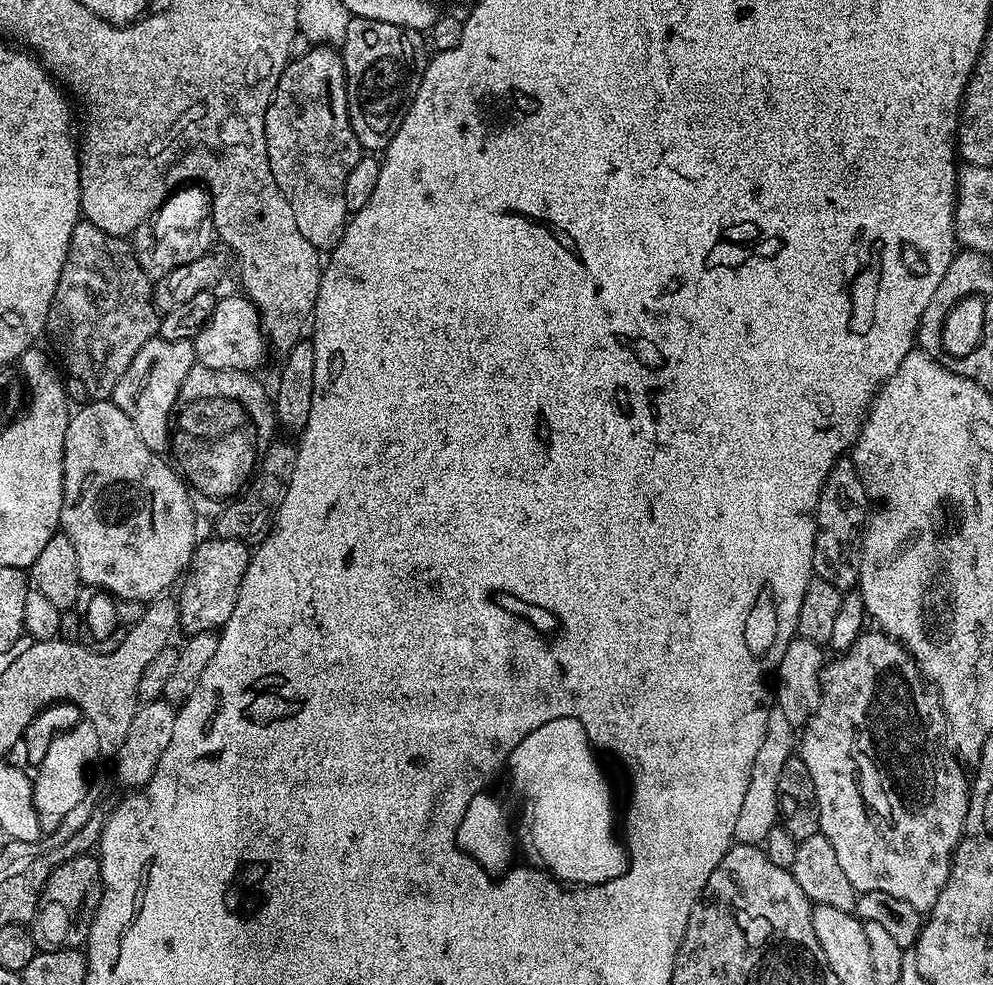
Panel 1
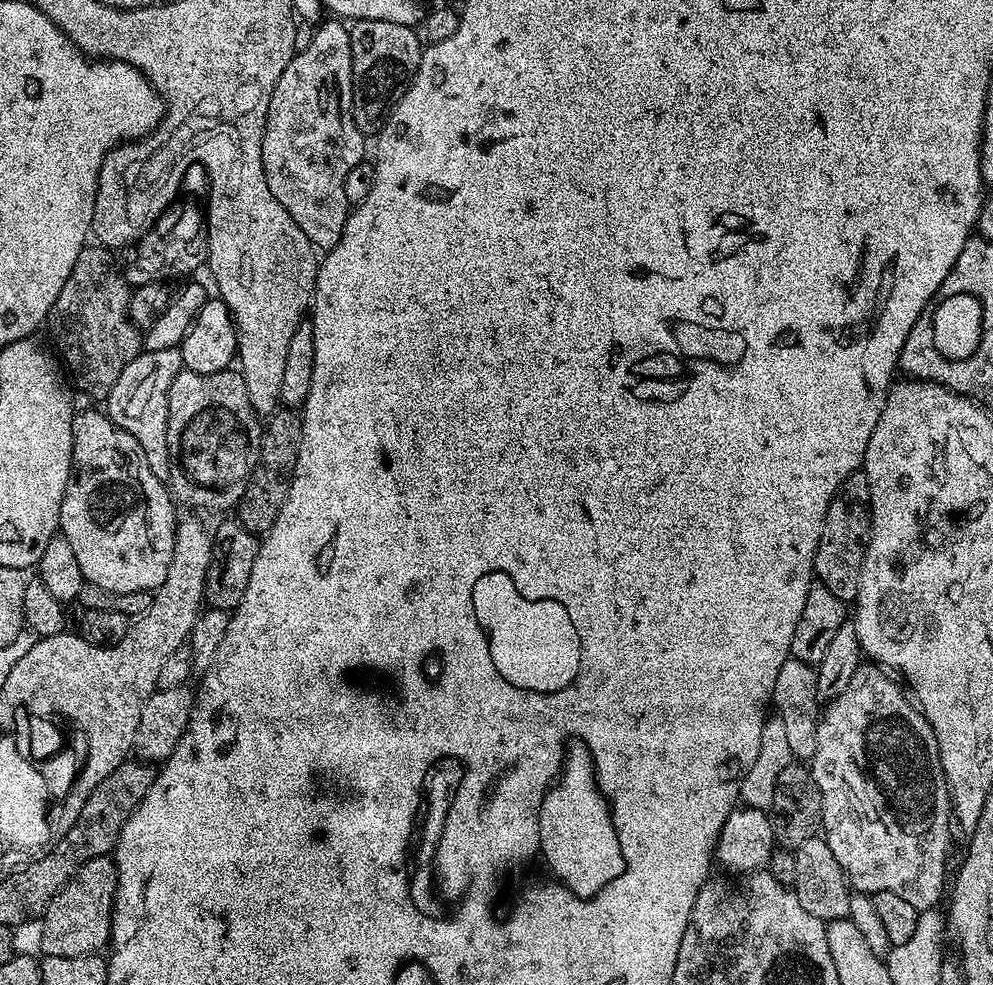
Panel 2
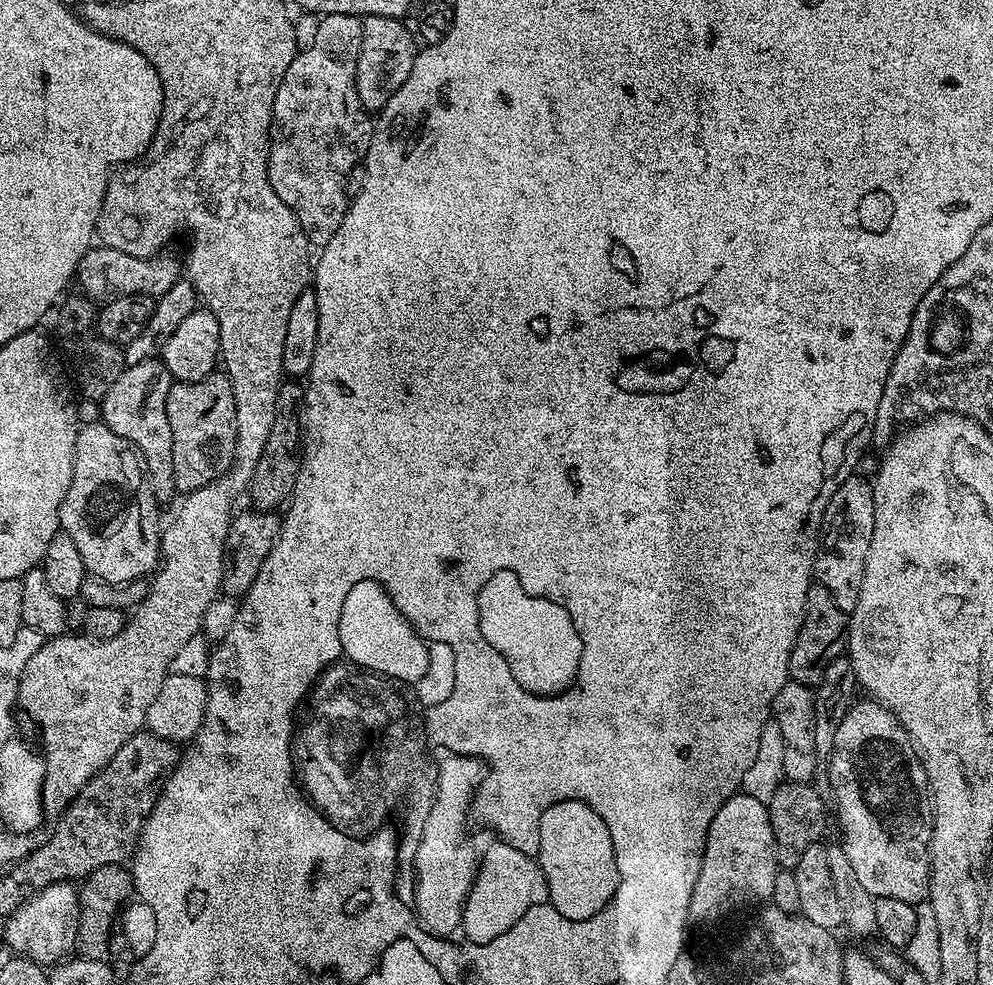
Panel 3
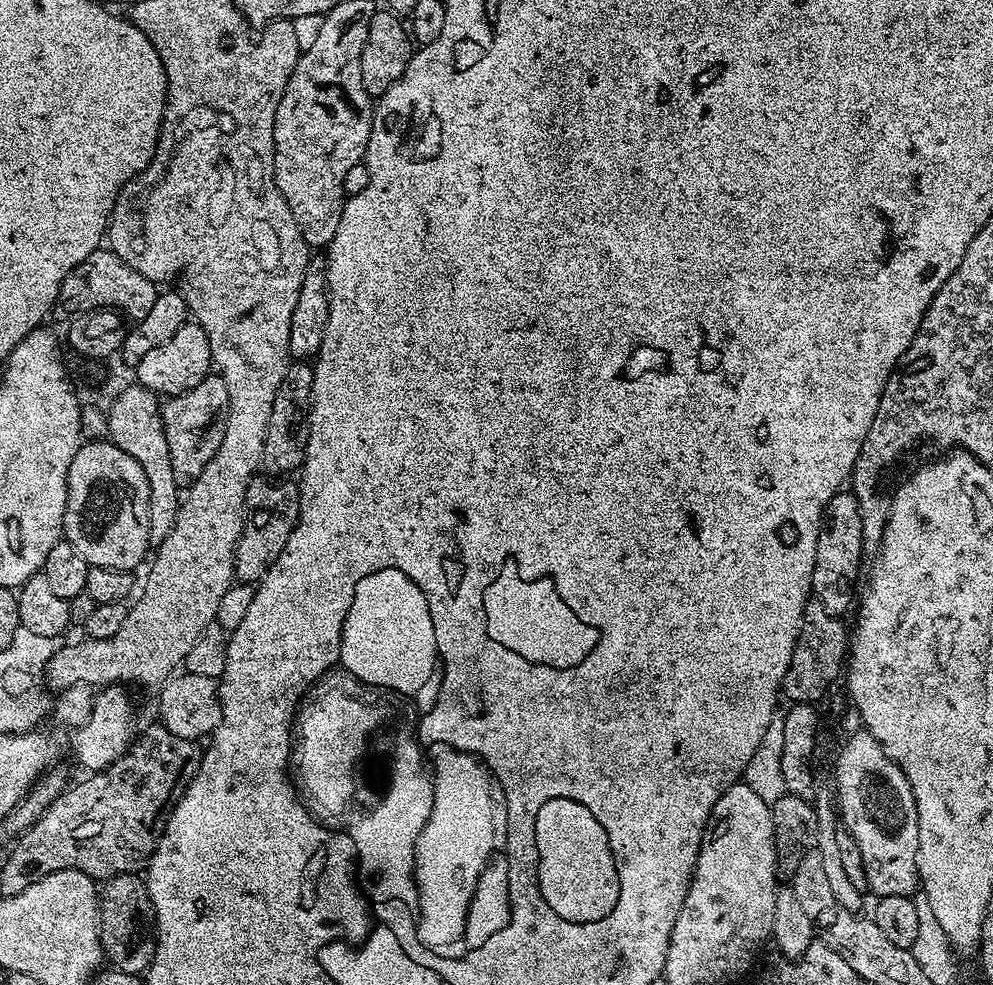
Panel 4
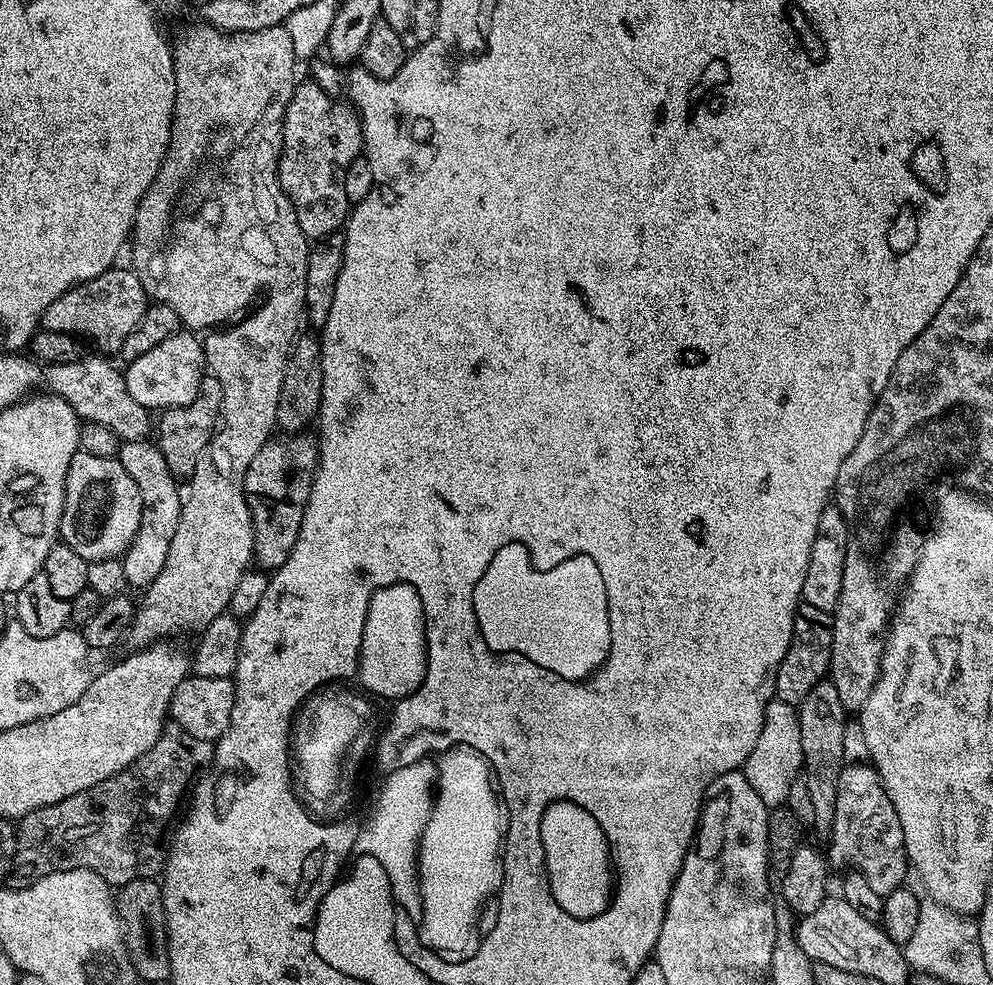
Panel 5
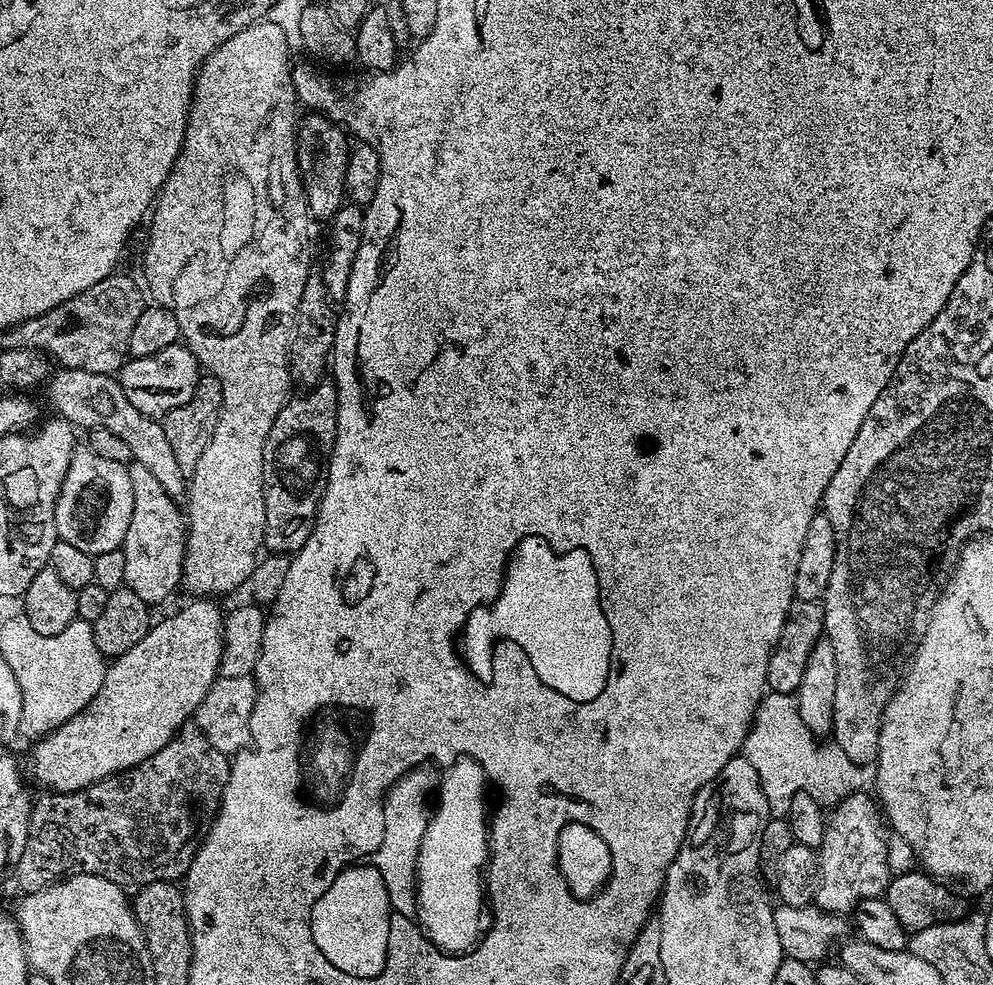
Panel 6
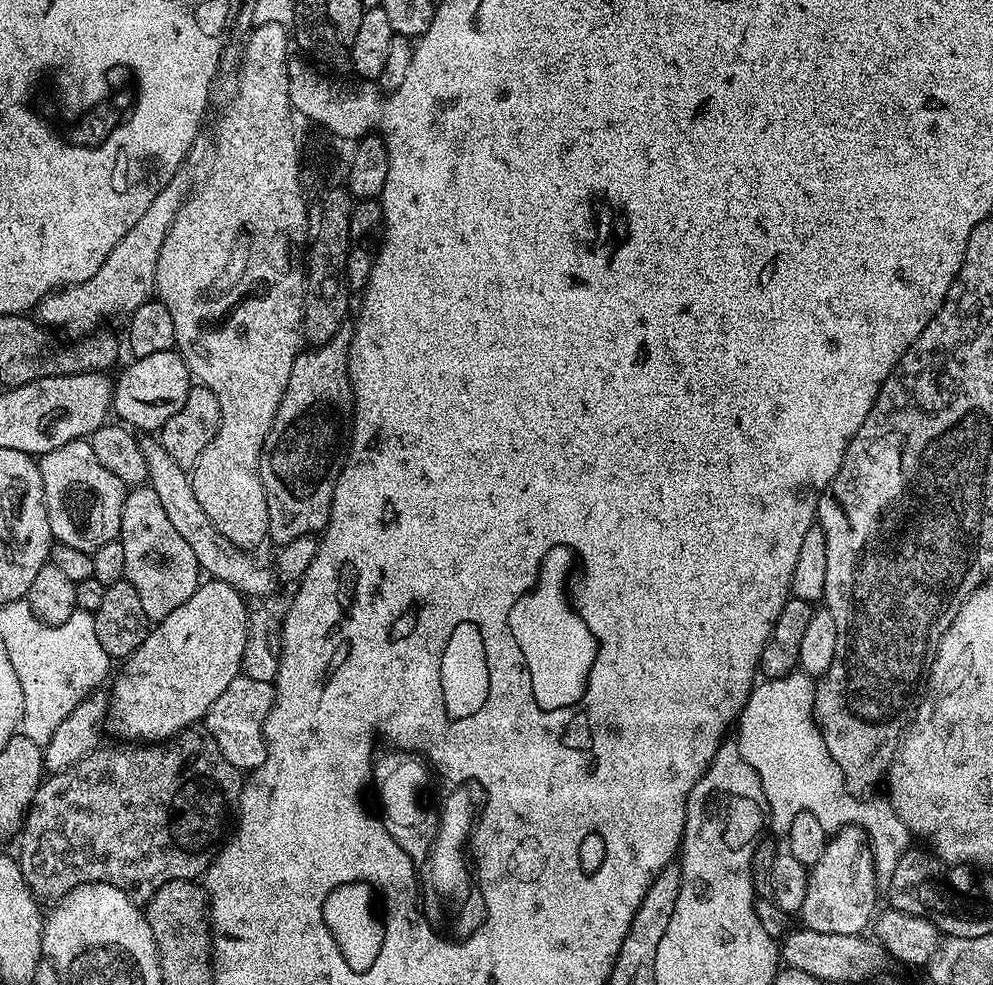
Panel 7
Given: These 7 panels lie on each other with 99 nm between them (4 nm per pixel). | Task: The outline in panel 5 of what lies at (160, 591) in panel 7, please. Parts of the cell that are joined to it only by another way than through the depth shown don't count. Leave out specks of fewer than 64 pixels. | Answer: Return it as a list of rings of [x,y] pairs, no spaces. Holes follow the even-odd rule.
[[[151,439],[123,441],[118,459],[122,470],[126,470],[126,474],[130,474],[130,478],[134,478],[134,482],[142,494],[142,522],[138,522],[138,534],[134,534],[134,542],[124,551],[122,559],[129,585],[133,589],[136,587],[139,590],[144,590],[154,582],[158,574],[162,573],[162,568],[166,563],[166,556],[170,551],[170,542],[173,541],[180,518],[182,488],[180,492],[179,486],[176,485],[179,484],[178,478],[170,470],[170,466],[166,466],[166,458],[162,458],[159,443],[153,442]]]

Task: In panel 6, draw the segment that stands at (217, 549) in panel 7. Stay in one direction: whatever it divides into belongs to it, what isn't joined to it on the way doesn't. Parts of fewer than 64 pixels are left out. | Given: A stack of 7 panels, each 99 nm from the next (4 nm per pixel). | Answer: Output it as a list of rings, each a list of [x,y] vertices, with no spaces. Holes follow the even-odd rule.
[[[60,368],[53,371],[46,381],[48,387],[48,400],[57,417],[63,418],[69,424],[80,430],[97,428],[110,430],[130,446],[132,460],[137,464],[146,466],[162,490],[174,498],[180,498],[186,492],[186,473],[178,466],[174,458],[174,450],[170,441],[166,439],[166,430],[163,423],[155,416],[142,414],[126,398],[126,390],[122,390],[119,379],[115,375],[92,374],[90,370],[74,370],[73,368]]]

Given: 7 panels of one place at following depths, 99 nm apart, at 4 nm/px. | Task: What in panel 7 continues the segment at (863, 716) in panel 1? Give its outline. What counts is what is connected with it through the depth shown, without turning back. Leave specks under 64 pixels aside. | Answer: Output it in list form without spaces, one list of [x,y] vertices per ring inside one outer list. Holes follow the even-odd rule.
[[[863,830],[833,832],[826,850],[822,850],[822,858],[811,865],[799,919],[804,919],[801,920],[803,927],[818,934],[861,935],[864,927],[873,923],[877,911],[876,887],[876,863],[868,833]]]

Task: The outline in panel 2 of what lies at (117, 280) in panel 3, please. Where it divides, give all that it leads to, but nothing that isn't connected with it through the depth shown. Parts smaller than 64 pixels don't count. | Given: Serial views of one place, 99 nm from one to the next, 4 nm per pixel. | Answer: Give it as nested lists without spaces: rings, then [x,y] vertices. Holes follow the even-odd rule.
[[[169,207],[152,226],[149,235],[135,245],[136,264],[128,268],[127,275],[134,278],[136,284],[149,282],[168,282],[171,276],[184,276],[205,263],[208,254],[208,230],[203,219],[196,220],[192,212],[184,208]]]

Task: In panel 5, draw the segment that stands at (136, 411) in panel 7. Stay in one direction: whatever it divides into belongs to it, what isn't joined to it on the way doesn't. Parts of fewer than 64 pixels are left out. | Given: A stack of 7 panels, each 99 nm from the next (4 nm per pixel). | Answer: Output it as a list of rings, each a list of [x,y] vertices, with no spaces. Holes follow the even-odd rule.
[[[181,330],[158,342],[158,346],[154,346],[154,350],[149,350],[147,354],[142,354],[142,358],[127,361],[123,373],[130,398],[134,398],[134,402],[143,408],[163,410],[190,406],[190,402],[198,398],[200,384],[206,375],[204,347],[194,332]]]

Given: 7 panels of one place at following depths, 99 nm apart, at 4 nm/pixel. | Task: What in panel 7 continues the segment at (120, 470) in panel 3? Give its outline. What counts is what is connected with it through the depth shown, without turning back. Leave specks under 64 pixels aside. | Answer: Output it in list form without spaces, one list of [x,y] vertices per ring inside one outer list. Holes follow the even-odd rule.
[[[87,439],[66,442],[66,446],[58,446],[58,450],[50,450],[45,456],[39,457],[38,463],[42,474],[42,490],[50,530],[59,543],[93,553],[106,546],[106,542],[119,537],[126,487],[98,462],[98,457],[94,455],[94,450],[89,446]]]

